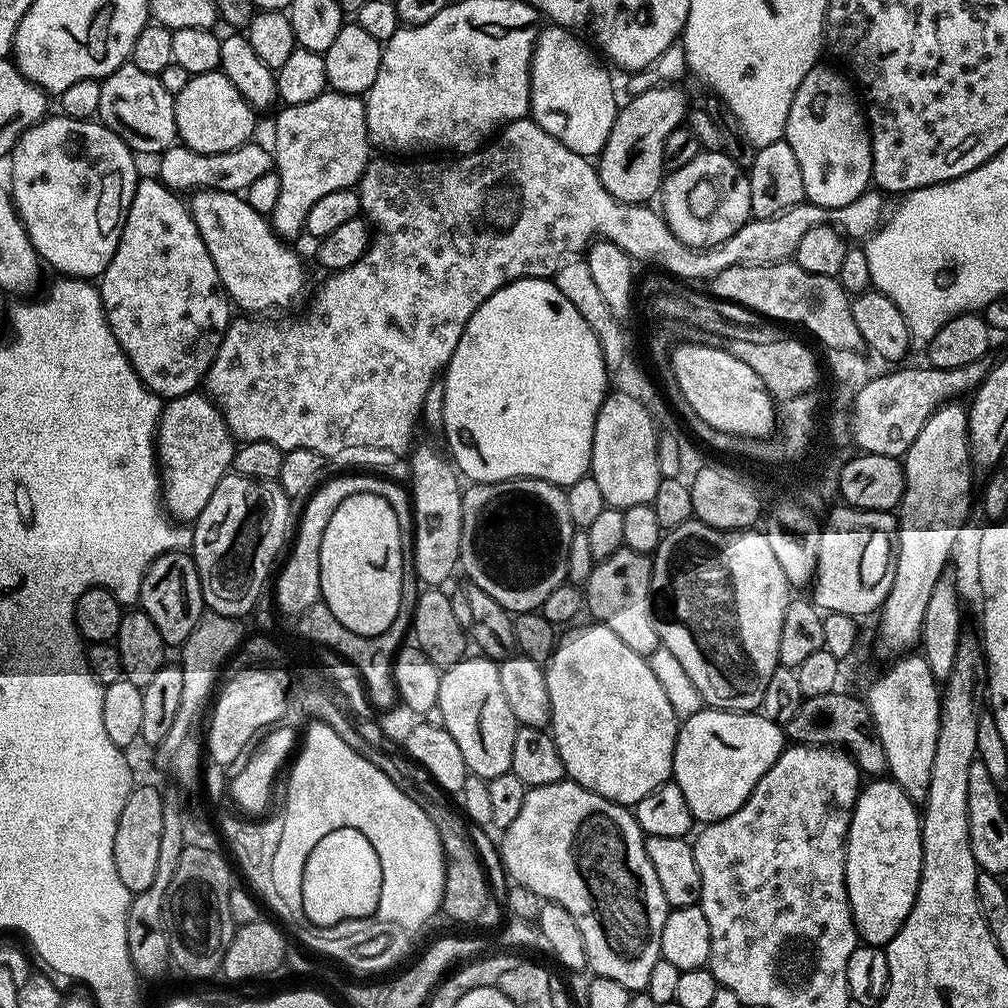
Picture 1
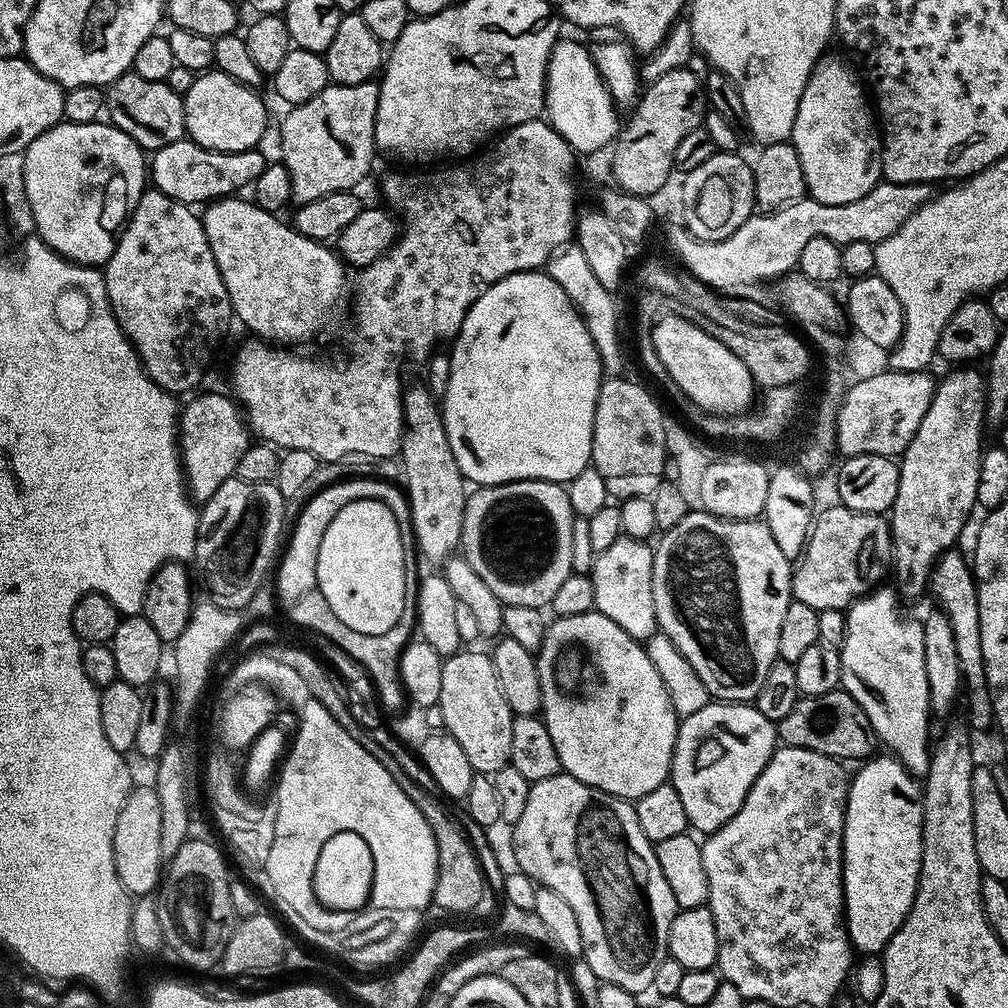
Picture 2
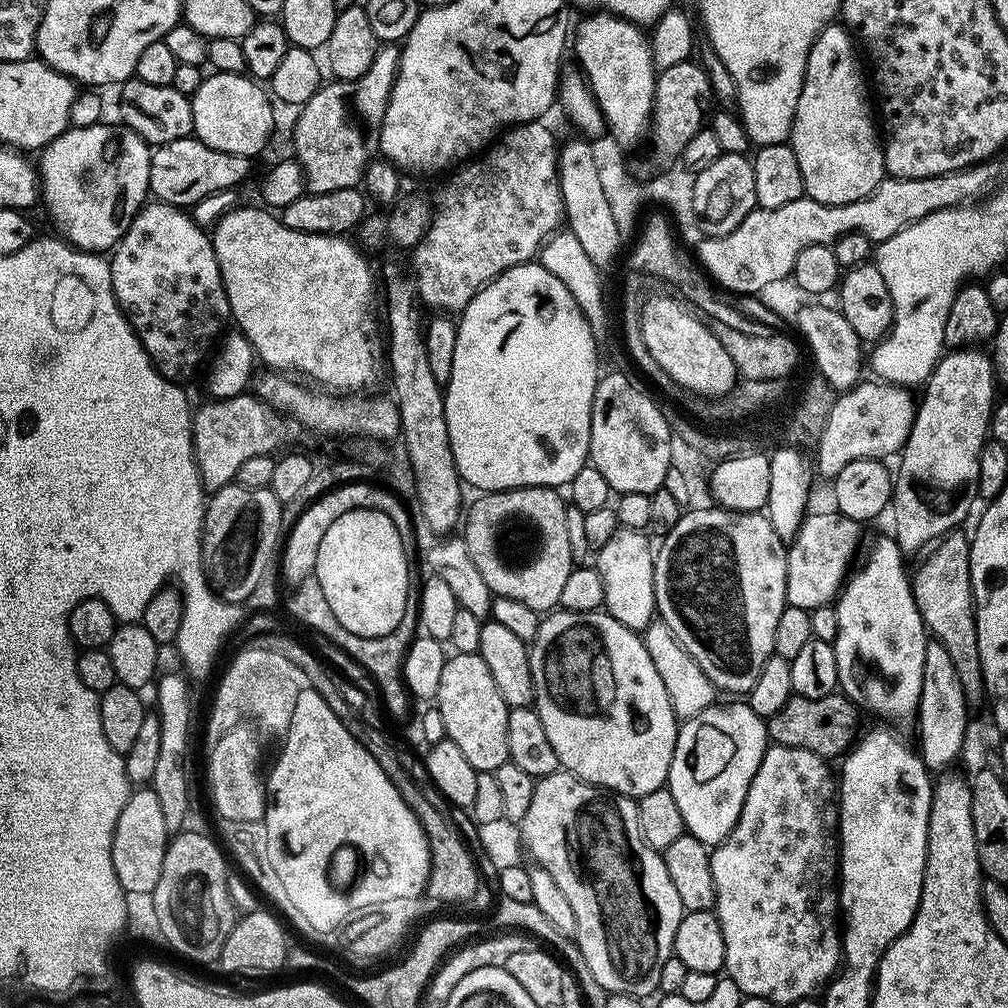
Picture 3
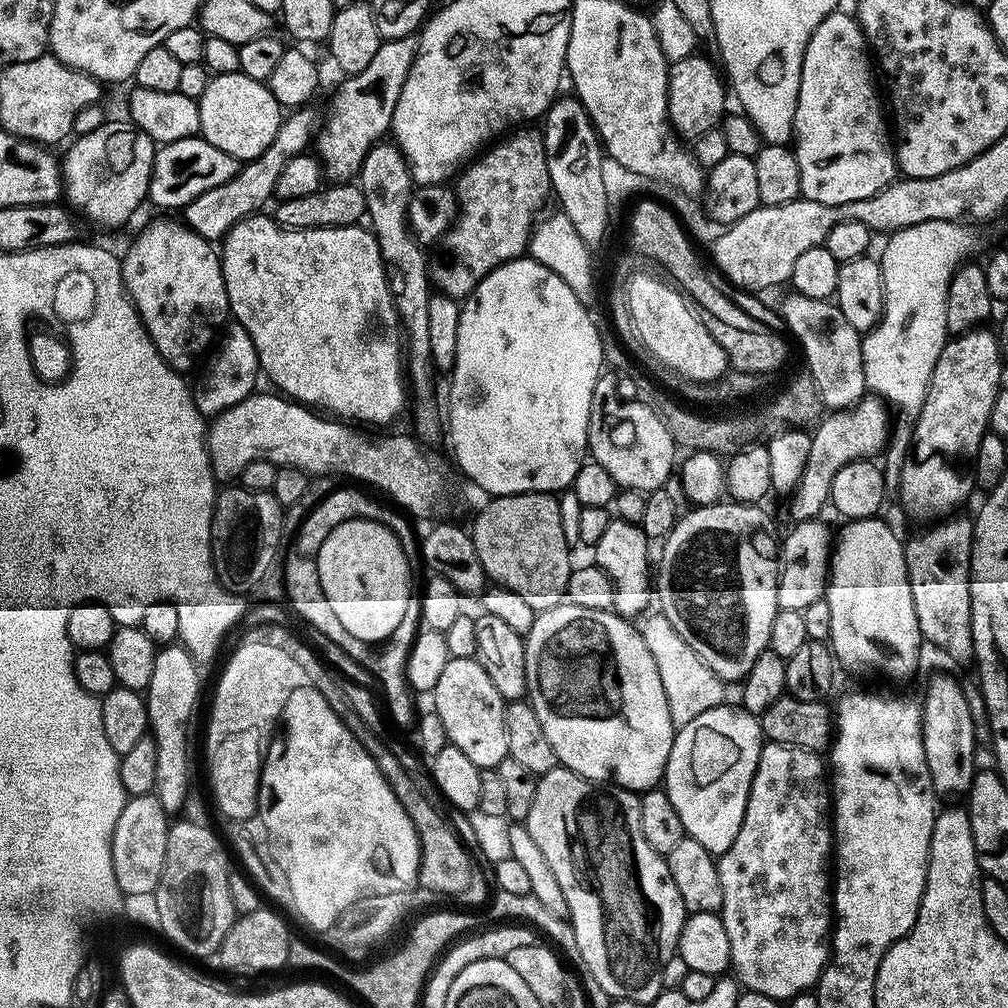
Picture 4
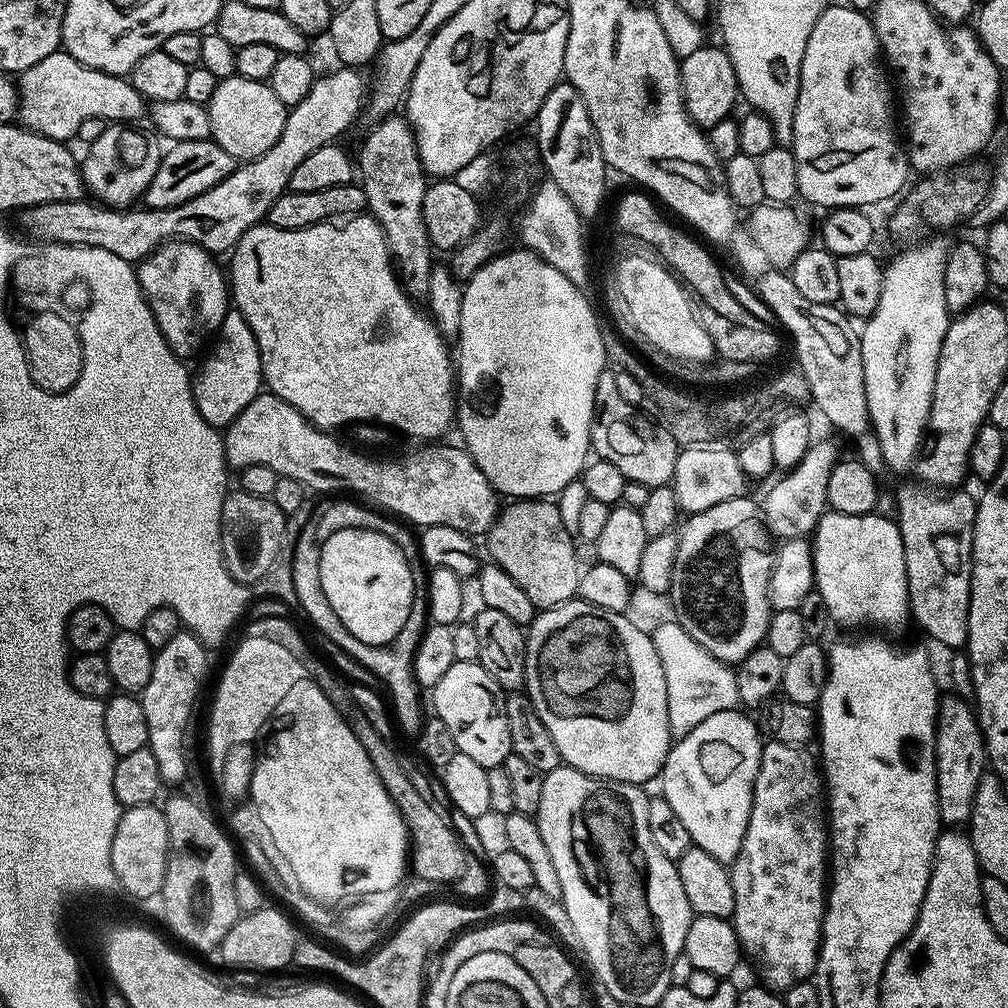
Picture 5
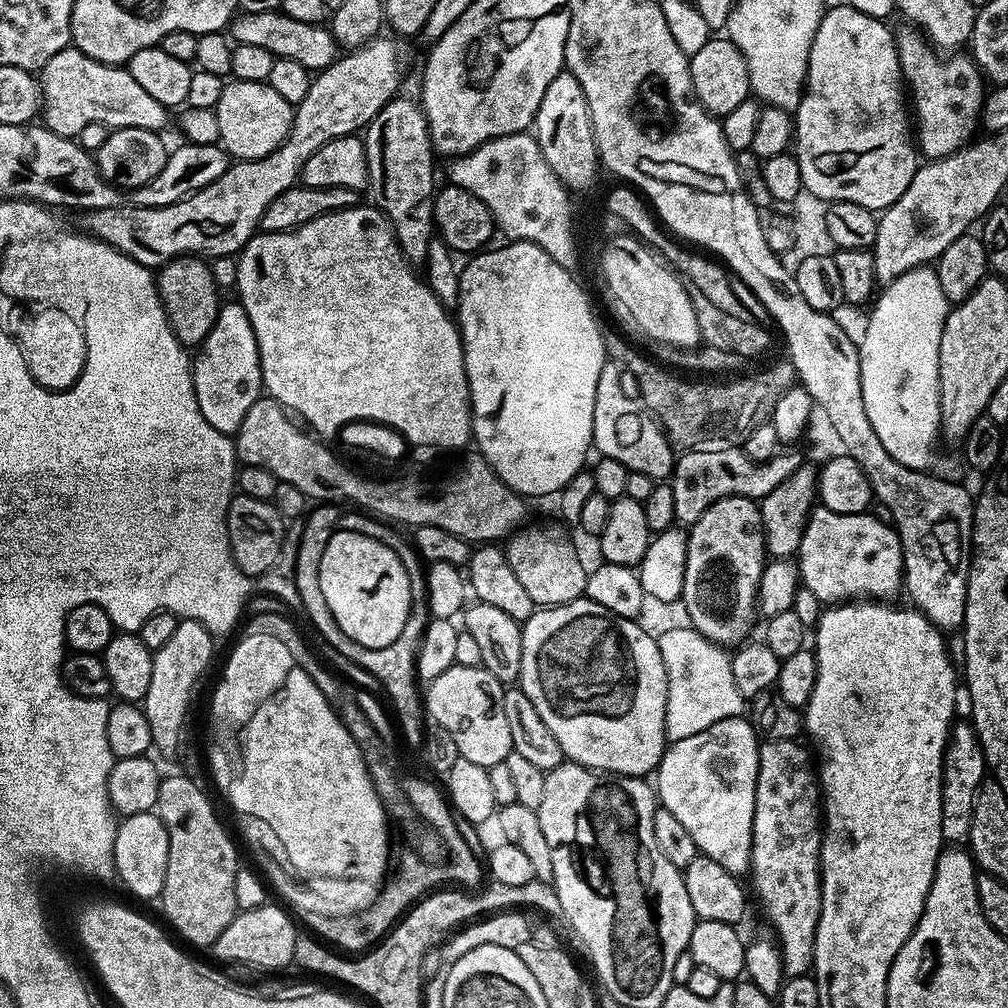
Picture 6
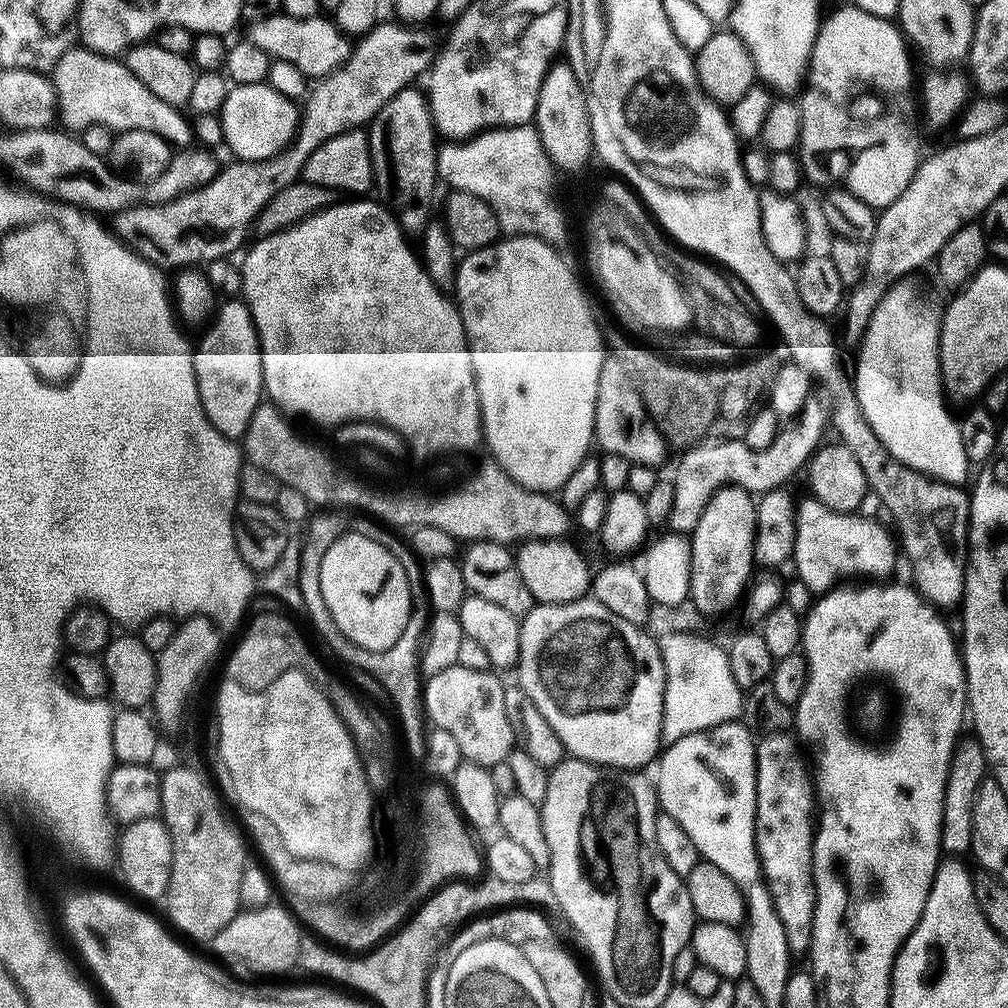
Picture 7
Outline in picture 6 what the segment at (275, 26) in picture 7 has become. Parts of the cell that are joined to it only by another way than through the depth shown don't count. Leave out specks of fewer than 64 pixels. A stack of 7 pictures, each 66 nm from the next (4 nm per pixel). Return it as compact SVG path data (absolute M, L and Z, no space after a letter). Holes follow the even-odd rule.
M283 11L267 12L266 14L246 12L237 15L230 25L231 32L233 36L231 39L236 44L266 46L266 50L270 50L273 57L302 62L302 66L309 70L329 68L338 58L338 45L327 27L298 22L294 18L285 16Z

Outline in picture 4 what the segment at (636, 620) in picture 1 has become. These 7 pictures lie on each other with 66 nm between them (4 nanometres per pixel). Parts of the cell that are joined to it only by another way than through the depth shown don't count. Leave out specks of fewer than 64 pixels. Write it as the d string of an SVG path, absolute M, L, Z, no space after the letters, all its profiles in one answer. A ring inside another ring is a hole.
M619 518L609 519L606 530L602 533L602 538L598 538L598 542L594 545L594 563L596 567L600 568L607 576L612 579L612 585L614 586L614 611L616 615L625 618L636 618L639 612L647 613L648 599L653 599L654 596L654 584L650 579L650 568L648 572L648 547L650 547L650 541L648 535L643 532L639 524L631 524L629 520L622 520Z

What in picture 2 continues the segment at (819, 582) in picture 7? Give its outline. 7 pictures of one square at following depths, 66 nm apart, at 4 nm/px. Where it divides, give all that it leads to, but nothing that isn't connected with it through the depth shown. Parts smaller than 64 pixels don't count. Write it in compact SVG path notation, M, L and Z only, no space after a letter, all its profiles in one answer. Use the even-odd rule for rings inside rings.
M877 586L846 609L846 638L840 649L842 674L840 688L847 690L854 702L864 705L866 718L876 731L876 739L889 753L900 761L906 771L917 778L928 774L930 742L928 744L928 720L933 719L930 706L930 686L926 686L926 646L922 646L922 623L911 620L900 609L902 603L895 587Z

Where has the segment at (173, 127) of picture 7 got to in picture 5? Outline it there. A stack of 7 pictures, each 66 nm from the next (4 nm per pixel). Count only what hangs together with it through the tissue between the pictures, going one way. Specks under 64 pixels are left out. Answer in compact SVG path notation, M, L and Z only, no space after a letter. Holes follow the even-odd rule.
M58 50L54 54L50 54L46 58L42 58L42 62L38 62L34 66L30 66L24 72L19 73L18 76L18 120L23 127L27 128L29 132L37 132L40 136L45 136L51 140L58 140L61 142L71 141L71 136L75 137L79 133L82 122L86 122L86 118L94 118L95 120L103 120L105 122L136 122L146 112L146 101L141 96L140 91L132 85L131 79L123 76L112 76L108 72L99 72L97 68L88 68L82 62L75 60L69 52Z

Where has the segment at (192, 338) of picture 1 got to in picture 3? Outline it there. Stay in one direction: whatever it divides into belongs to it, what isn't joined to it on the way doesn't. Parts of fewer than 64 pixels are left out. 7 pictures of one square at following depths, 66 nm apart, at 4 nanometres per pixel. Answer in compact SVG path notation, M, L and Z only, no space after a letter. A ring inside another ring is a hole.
M148 202L134 217L128 233L120 239L111 256L112 295L115 303L120 305L131 322L132 329L138 334L152 363L168 380L185 382L190 379L199 370L200 363L202 368L206 357L221 339L225 331L224 323L229 323L232 314L211 235L183 207Z

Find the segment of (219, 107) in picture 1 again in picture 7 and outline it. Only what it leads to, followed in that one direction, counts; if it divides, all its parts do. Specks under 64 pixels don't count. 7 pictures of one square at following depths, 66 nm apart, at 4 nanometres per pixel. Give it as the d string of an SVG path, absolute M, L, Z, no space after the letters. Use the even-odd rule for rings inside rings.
M268 83L238 84L229 87L226 102L218 113L224 131L223 143L240 162L268 160L283 152L298 135L301 109L278 94Z

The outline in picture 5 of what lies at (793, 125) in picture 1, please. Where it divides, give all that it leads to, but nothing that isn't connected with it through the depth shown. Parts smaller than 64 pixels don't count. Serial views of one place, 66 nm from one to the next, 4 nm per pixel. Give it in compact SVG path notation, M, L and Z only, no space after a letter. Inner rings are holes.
M833 3L825 8L824 13L818 18L818 22L814 22L814 30L810 30L810 38L806 42L806 50L800 67L800 93L796 103L790 147L798 166L798 193L801 197L805 196L810 203L817 204L818 207L824 208L823 210L834 208L858 208L864 210L869 207L867 204L880 204L883 200L890 199L891 196L897 195L896 197L899 197L909 183L908 172L910 173L910 165L905 145L898 135L897 121L896 124L892 121L894 92L893 89L892 92L888 89L888 80L884 77L883 70L880 69L882 49L876 35L876 29L872 27L871 19L861 9L851 7L847 3L844 3L845 5L835 4Z

